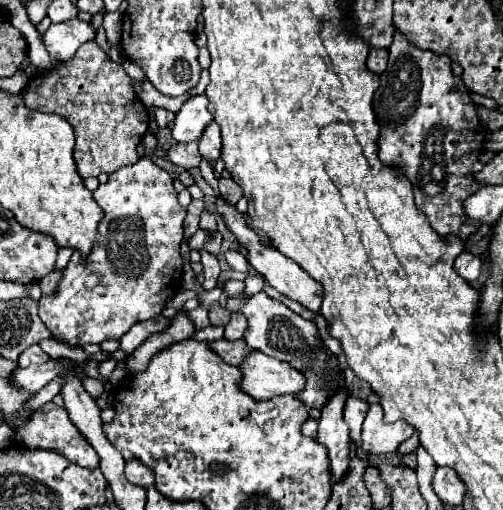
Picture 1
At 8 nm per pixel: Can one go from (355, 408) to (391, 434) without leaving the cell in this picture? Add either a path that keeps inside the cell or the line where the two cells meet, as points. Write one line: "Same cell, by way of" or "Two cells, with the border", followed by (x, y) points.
Two cells, with the border (369, 404), (368, 414), (365, 416), (361, 430), (361, 448), (362, 451), (365, 451), (367, 454), (369, 454), (370, 457)

